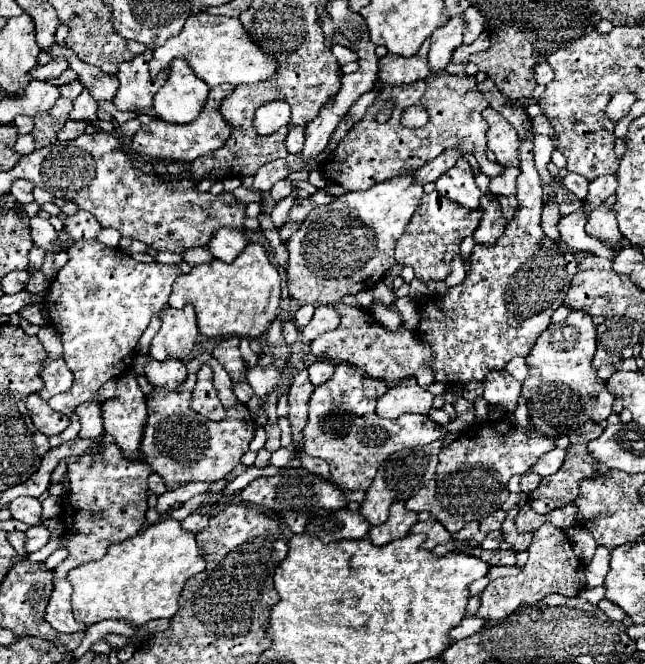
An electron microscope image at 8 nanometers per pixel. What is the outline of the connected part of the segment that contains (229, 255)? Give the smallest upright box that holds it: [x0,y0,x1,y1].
[208,228,248,262]

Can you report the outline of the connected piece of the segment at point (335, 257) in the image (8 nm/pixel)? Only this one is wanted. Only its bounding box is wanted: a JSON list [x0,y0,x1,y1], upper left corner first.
[286,172,422,304]

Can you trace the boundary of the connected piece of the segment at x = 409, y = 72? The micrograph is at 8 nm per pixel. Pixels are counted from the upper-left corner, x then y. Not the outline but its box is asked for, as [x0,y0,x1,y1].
[378,38,430,84]

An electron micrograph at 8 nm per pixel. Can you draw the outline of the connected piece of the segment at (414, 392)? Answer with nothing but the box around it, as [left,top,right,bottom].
[376,378,434,420]

